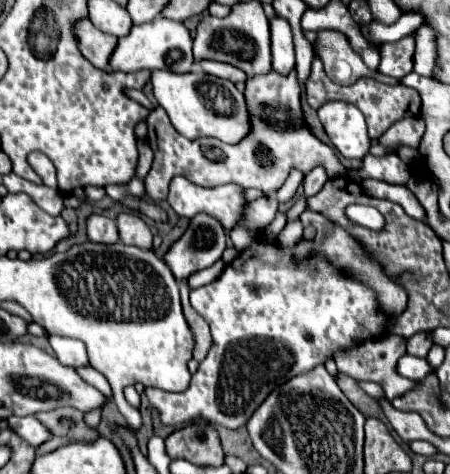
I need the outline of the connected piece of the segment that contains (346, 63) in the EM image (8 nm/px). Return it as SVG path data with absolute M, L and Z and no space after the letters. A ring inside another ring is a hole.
M318 31L318 39L314 43L314 53L322 59L326 73L336 83L352 83L358 77L374 75L374 79L390 85L398 85L398 79L374 73L366 67L362 57L352 49L350 41L340 31Z

